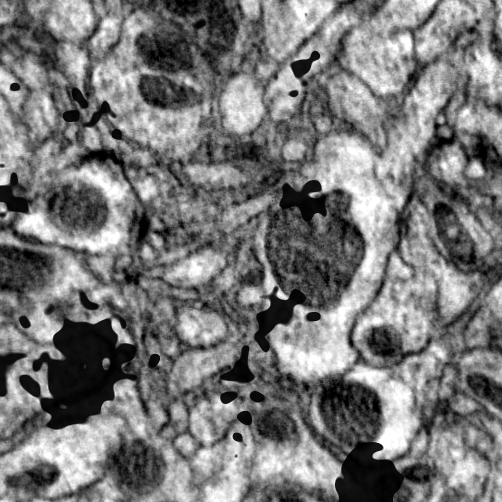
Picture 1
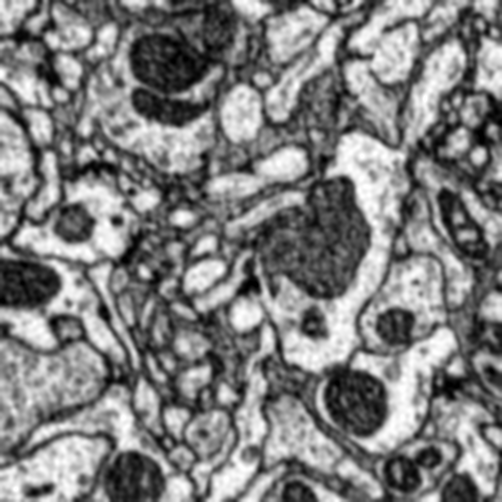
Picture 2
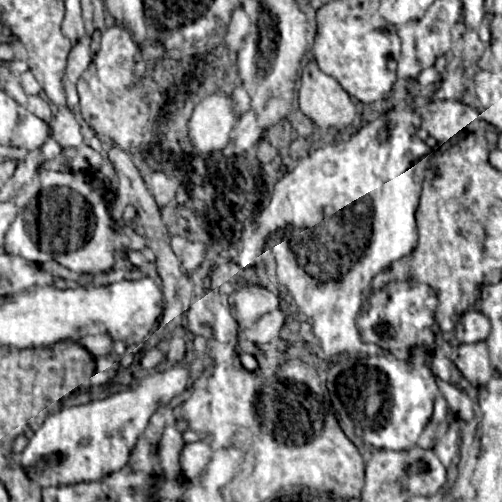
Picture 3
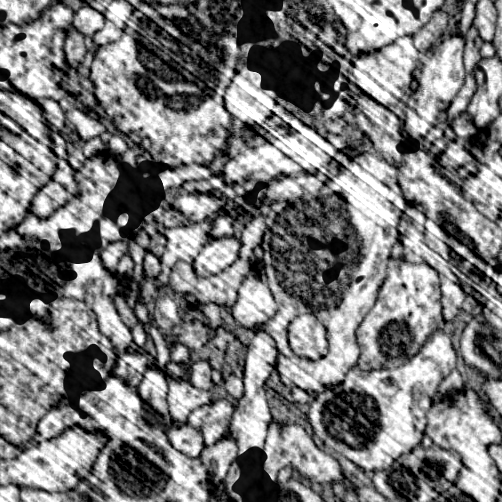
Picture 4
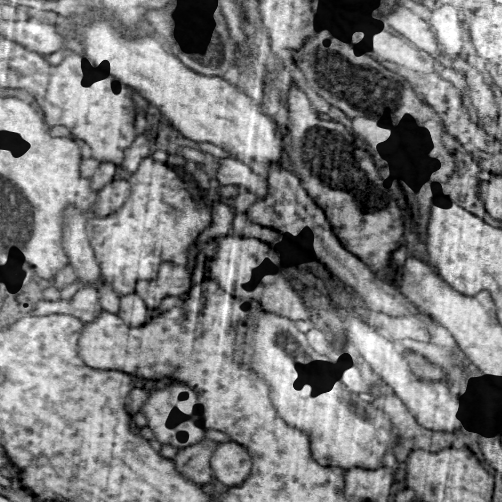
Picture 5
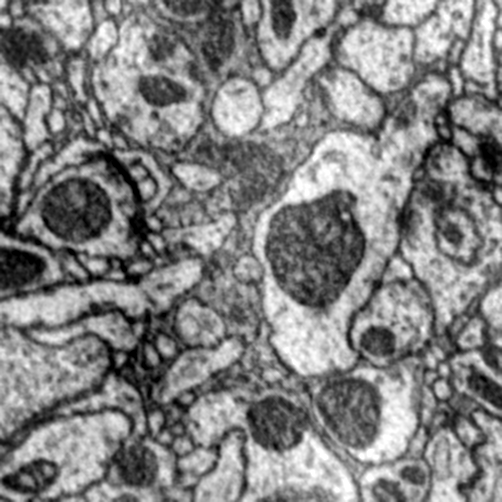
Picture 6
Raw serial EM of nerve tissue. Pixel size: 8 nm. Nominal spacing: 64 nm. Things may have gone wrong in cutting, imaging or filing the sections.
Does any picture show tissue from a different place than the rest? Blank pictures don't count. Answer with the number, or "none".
5

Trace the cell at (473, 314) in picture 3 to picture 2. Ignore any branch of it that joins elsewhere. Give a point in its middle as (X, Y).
(495, 309)

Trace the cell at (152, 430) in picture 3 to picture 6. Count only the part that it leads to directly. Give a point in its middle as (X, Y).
(156, 419)

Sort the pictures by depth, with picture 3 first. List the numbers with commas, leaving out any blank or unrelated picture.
3, 6, 1, 2, 4

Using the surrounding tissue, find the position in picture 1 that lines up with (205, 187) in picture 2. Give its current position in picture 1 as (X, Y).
(210, 174)

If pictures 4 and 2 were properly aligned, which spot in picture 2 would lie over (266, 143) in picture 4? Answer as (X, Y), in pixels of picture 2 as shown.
(261, 156)

